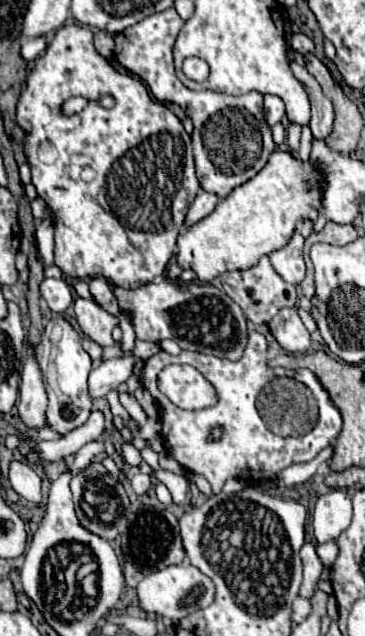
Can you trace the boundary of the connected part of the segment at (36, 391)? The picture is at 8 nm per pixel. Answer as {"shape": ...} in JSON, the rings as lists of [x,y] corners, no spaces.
{"shape":[[[28,345],[28,359],[24,363],[22,381],[20,381],[20,393],[18,393],[18,411],[24,423],[32,429],[46,427],[44,411],[48,405],[46,389],[42,383],[42,373],[36,361],[36,349]]]}

